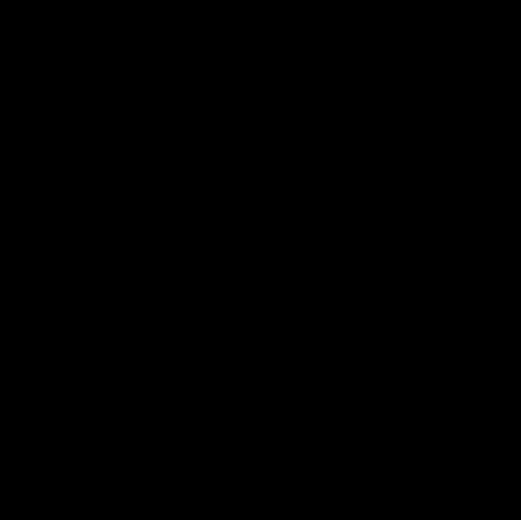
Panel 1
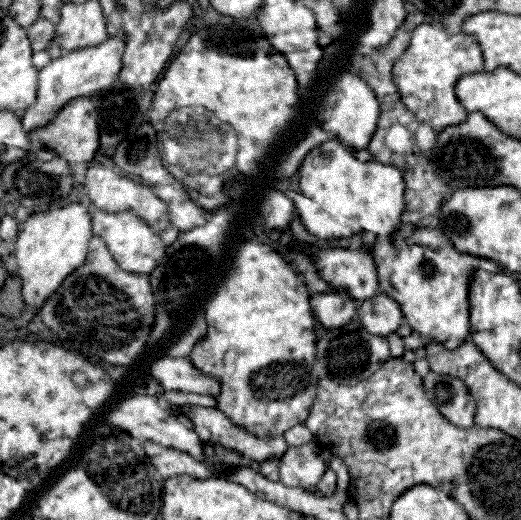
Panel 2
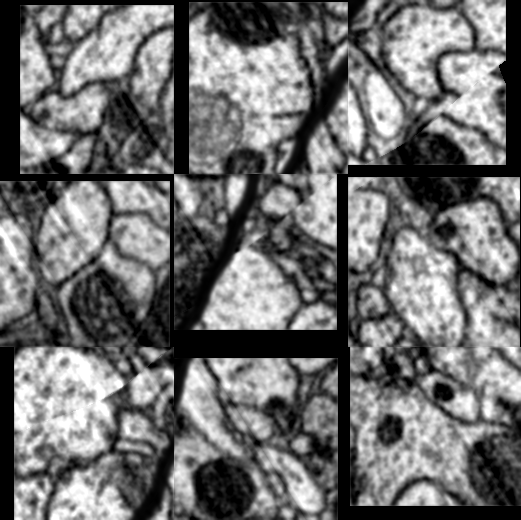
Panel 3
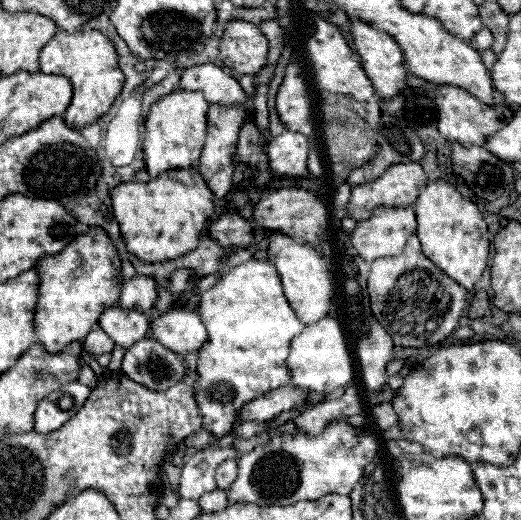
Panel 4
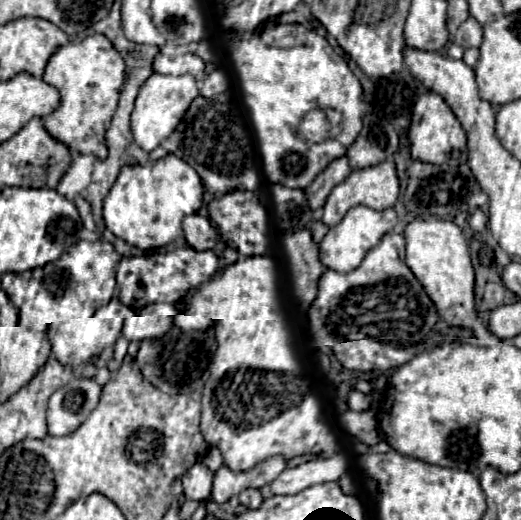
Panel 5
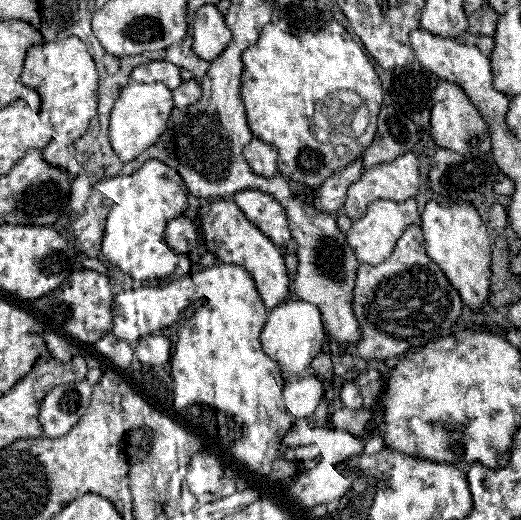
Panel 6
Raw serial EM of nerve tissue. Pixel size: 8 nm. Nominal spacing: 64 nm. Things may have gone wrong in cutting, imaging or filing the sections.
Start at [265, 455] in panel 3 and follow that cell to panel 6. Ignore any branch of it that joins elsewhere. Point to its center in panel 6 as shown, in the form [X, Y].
[205, 475]

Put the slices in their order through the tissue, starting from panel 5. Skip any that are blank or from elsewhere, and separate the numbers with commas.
5, 6, 2, 4, 3

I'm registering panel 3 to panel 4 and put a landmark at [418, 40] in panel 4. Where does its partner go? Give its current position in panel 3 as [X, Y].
[124, 39]

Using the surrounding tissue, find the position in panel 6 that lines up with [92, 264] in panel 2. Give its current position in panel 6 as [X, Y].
[417, 253]

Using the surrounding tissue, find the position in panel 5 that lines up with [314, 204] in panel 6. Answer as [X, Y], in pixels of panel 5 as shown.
[295, 209]

